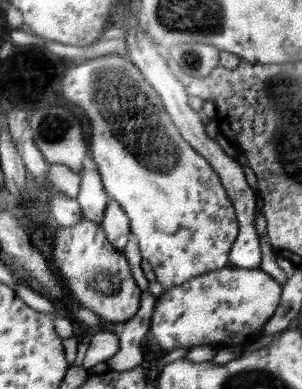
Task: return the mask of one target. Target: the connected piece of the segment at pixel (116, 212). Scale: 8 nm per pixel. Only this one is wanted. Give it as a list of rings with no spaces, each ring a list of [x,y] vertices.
[[[109,198],[101,226],[107,240],[122,254],[124,254],[124,248],[130,239],[129,222],[129,217],[122,206],[114,199]]]

